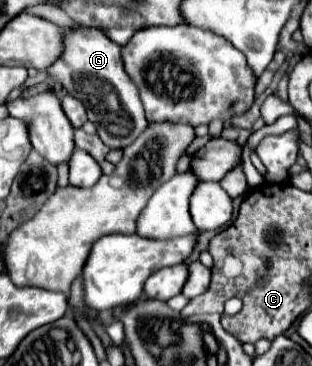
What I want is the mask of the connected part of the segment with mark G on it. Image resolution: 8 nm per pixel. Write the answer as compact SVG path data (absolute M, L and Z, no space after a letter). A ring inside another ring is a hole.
M93 26L63 30L63 54L45 70L45 74L71 96L85 102L83 106L87 108L87 116L91 122L95 122L97 134L107 146L125 148L147 128L149 122L139 100L139 90L123 70L121 46L113 42L105 30ZM109 94L117 94L117 106L109 104Z

